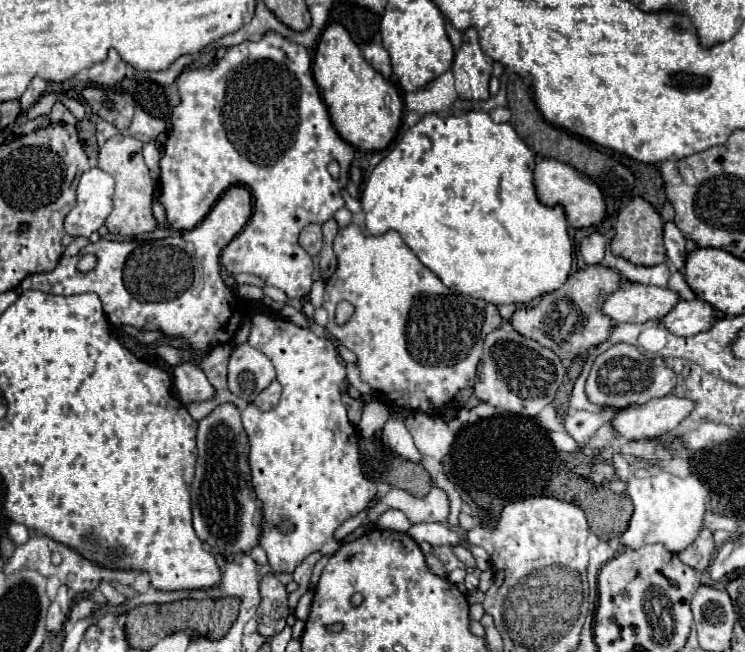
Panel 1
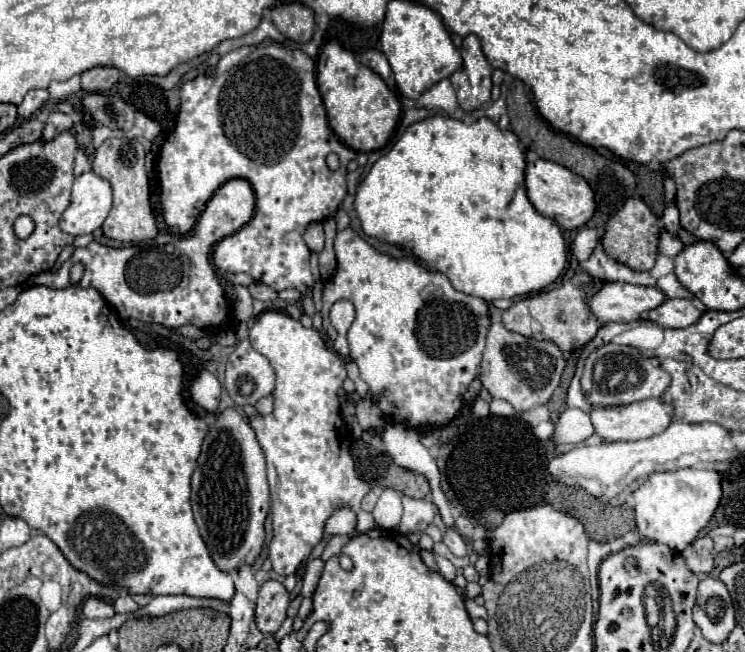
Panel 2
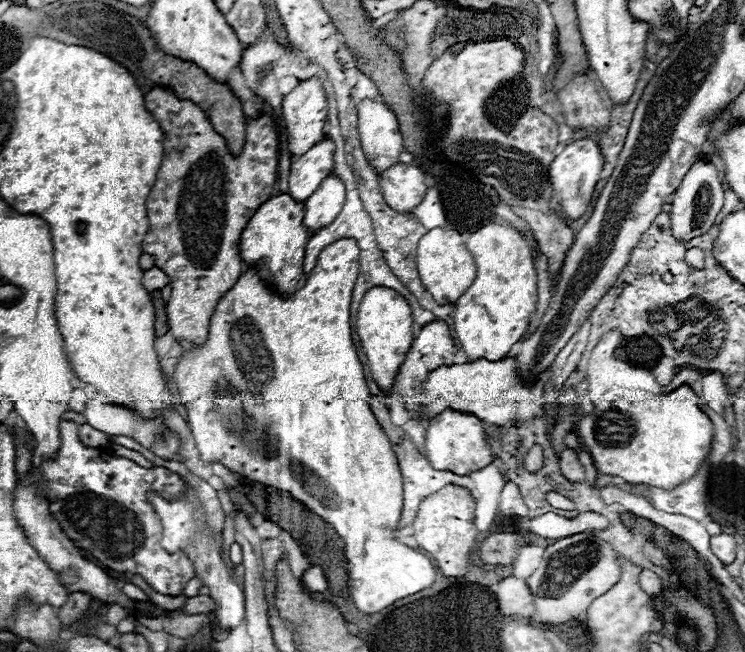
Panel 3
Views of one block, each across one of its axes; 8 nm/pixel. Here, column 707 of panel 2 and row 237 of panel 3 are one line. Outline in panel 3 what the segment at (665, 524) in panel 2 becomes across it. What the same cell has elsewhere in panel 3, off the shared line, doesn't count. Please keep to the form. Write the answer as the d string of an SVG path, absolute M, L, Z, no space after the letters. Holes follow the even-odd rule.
M488 222L466 242L476 260L476 280L458 298L454 310L454 332L468 360L500 360L524 336L538 306L538 278L532 248L522 232L510 224Z

